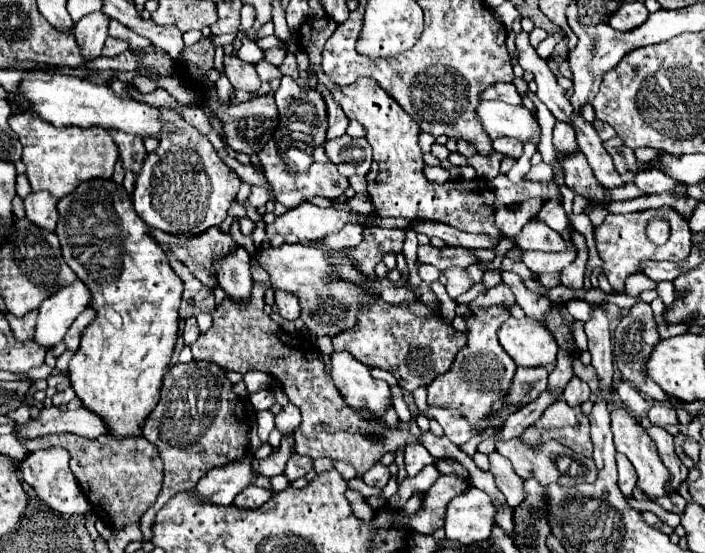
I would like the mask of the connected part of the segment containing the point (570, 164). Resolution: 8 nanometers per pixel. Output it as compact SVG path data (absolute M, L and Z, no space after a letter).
M575 153L565 157L563 163L563 173L565 173L565 185L575 191L581 197L587 197L595 203L609 203L609 201L621 201L621 199L633 199L639 195L637 187L629 183L627 187L621 189L605 189L597 183L585 155Z

